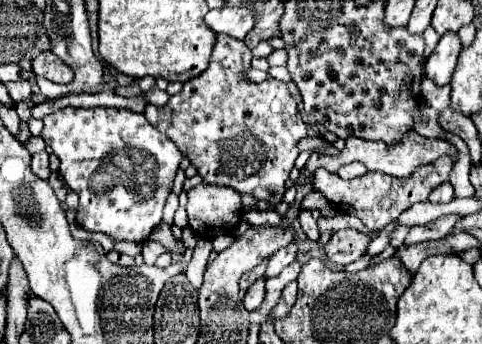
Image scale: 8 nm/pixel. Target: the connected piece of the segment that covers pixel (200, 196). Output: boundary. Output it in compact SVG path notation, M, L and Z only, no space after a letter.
M199 183L187 195L189 227L203 237L229 233L241 221L241 195L231 187Z

